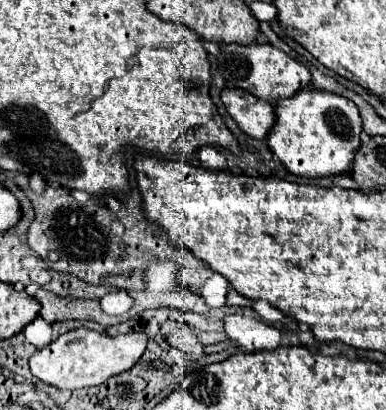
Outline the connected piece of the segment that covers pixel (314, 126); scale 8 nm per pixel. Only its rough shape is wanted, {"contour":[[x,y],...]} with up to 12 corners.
{"contour":[[305,89],[277,101],[267,143],[299,177],[351,173],[357,105]]}

